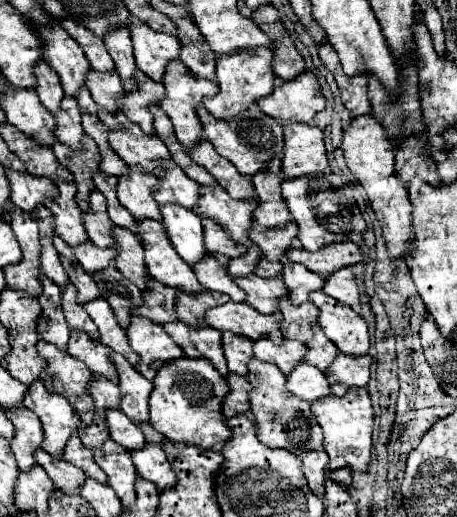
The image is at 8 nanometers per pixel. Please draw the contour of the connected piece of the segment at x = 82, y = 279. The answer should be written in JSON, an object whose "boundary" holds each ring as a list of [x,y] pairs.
{"boundary":[[[70,264],[70,266],[66,268],[66,272],[68,272],[70,282],[72,282],[72,284],[76,286],[76,290],[78,290],[78,302],[80,302],[80,304],[88,304],[88,302],[100,298],[98,284],[96,284],[96,282],[92,280],[92,276],[86,274],[80,266]]]}

